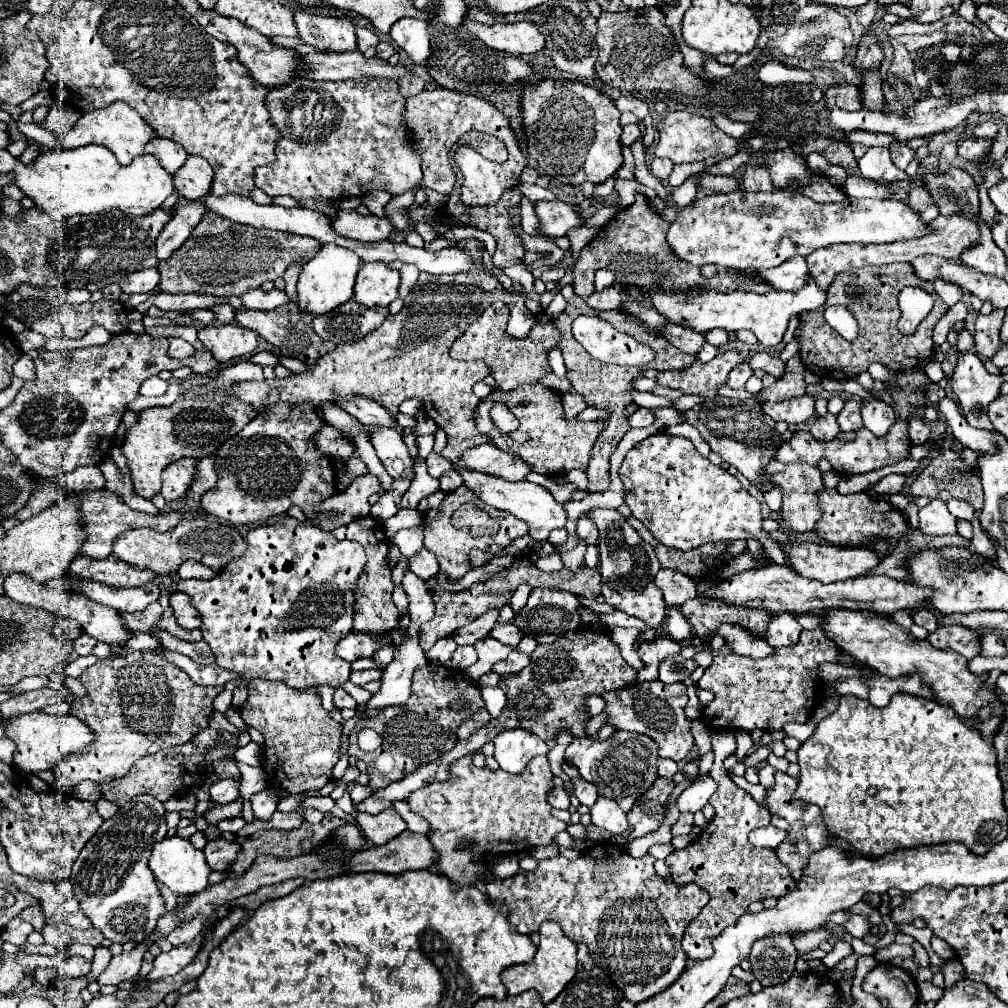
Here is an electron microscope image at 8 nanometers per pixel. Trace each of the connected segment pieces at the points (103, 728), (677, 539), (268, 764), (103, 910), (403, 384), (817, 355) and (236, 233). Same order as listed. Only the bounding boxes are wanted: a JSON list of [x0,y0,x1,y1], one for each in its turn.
[[52,650,223,794],[619,434,789,562],[241,680,343,794],[69,794,167,942],[205,266,537,462],[795,264,947,380],[157,212,301,296]]

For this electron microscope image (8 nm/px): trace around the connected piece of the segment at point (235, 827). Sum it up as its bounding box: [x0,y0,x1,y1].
[217,816,247,832]

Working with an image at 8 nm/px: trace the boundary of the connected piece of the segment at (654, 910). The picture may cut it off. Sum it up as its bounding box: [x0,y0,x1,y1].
[485,844,709,1002]

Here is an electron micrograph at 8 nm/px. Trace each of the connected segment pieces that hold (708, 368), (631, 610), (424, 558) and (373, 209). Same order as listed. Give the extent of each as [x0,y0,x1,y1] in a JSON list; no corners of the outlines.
[[657,350,741,398],[587,508,665,628],[409,546,439,580],[361,190,391,216]]

